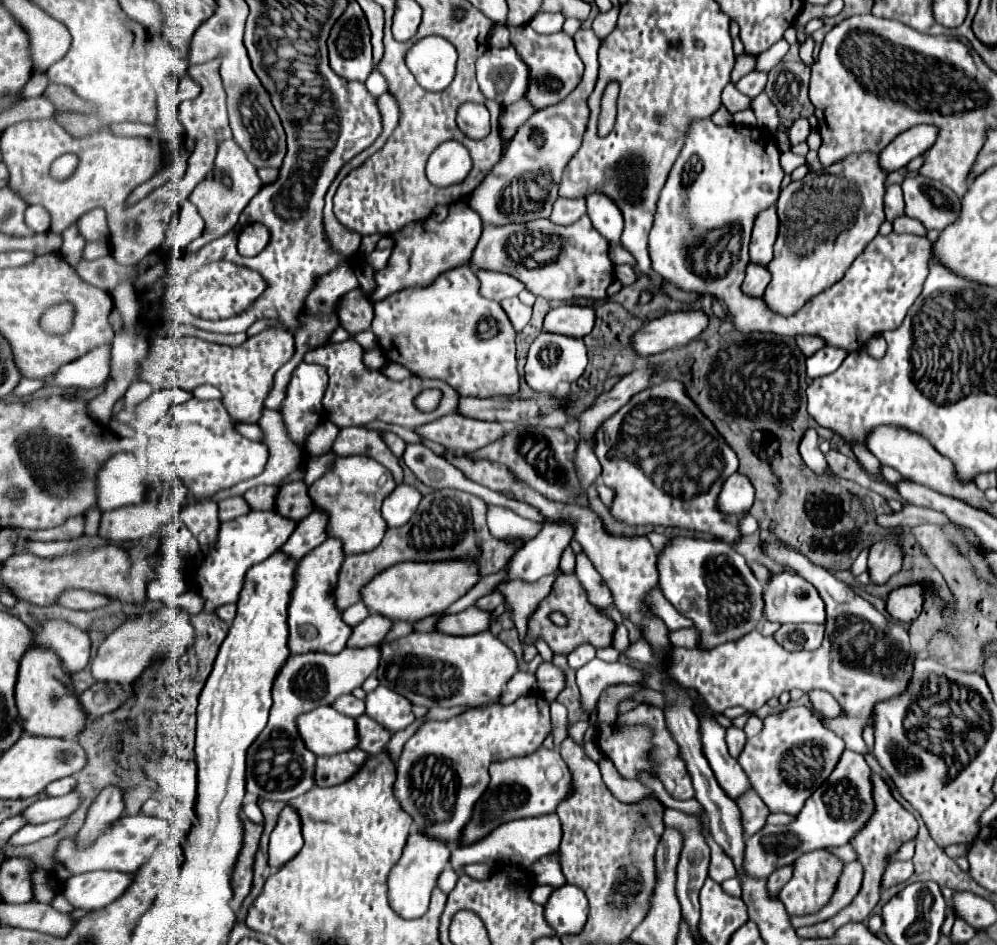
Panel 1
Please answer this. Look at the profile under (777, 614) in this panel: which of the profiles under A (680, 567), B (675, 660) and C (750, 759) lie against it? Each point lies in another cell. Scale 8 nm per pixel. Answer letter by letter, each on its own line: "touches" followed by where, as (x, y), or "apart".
A: touches (763, 603)
B: touches (816, 590)
C: apart

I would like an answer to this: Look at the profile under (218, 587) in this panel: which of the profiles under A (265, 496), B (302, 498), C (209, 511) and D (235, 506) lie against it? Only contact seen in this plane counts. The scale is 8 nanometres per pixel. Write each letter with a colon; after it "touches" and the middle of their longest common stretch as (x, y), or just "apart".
A: touches (261, 510)
B: touches (285, 516)
C: touches (216, 541)
D: touches (234, 518)

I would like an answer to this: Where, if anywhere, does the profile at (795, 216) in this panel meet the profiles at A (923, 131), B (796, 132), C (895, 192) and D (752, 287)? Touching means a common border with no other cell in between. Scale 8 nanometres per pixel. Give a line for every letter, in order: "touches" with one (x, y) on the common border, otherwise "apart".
A: touches (880, 164)
B: apart
C: touches (883, 204)
D: touches (770, 279)

